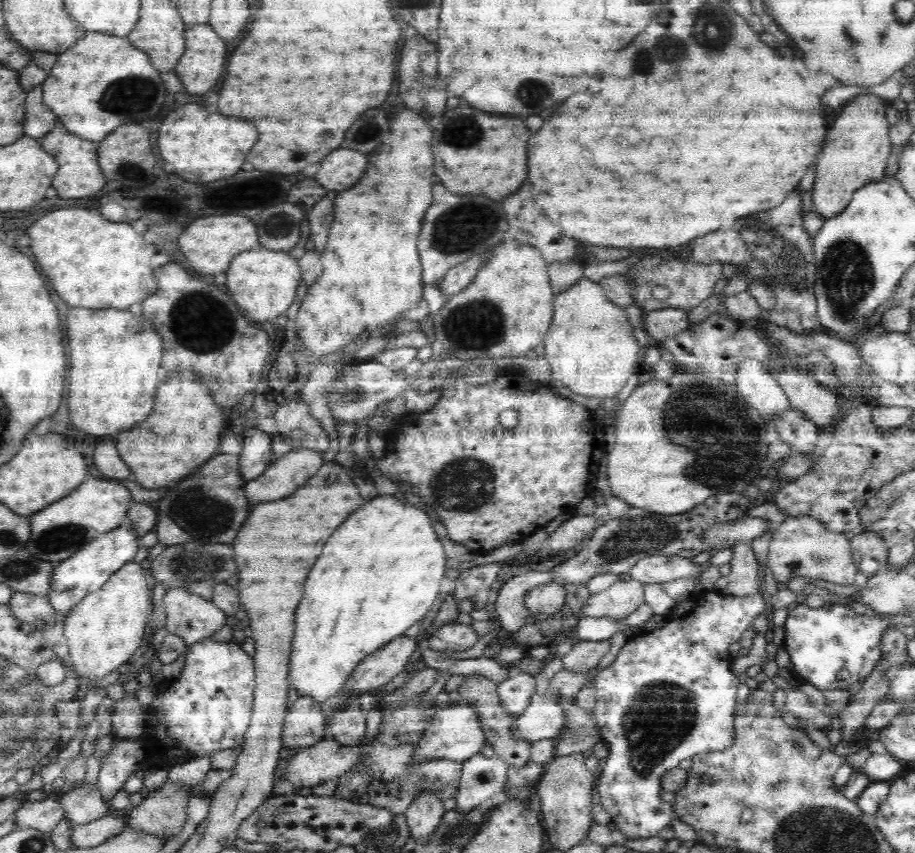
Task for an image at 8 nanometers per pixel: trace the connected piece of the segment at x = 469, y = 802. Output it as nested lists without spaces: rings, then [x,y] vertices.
[[[476,754],[462,763],[459,787],[455,796],[460,811],[469,811],[473,807],[488,802],[494,794],[504,791],[508,764],[497,755],[486,758]]]

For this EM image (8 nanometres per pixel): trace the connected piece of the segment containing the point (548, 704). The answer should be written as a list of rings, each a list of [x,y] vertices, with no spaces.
[[[549,691],[545,694],[535,692],[524,712],[515,715],[511,729],[517,738],[534,743],[544,738],[555,740],[566,724],[565,712],[557,698]]]

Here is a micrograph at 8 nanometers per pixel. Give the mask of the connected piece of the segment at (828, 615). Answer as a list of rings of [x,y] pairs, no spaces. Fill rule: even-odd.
[[[802,599],[795,603],[789,609],[788,618],[784,629],[786,629],[785,641],[783,647],[790,655],[790,661],[794,666],[794,677],[800,680],[806,680],[818,690],[842,690],[848,691],[852,684],[865,680],[877,666],[883,657],[880,644],[883,641],[884,634],[892,628],[888,618],[880,616],[862,616],[853,612],[850,607],[842,604],[826,602],[820,608],[810,608]],[[840,670],[848,670],[848,678],[838,678]]]

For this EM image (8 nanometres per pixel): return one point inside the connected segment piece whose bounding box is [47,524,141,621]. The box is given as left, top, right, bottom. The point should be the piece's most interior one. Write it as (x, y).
(92, 565)

